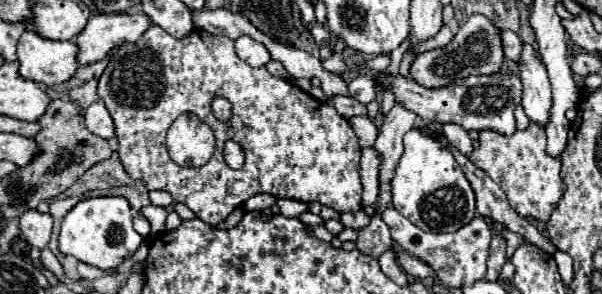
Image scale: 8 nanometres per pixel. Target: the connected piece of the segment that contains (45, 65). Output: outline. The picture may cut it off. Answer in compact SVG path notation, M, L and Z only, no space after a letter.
M26 29L18 43L20 75L24 79L42 83L46 87L64 83L76 75L78 43L74 41L52 41Z

